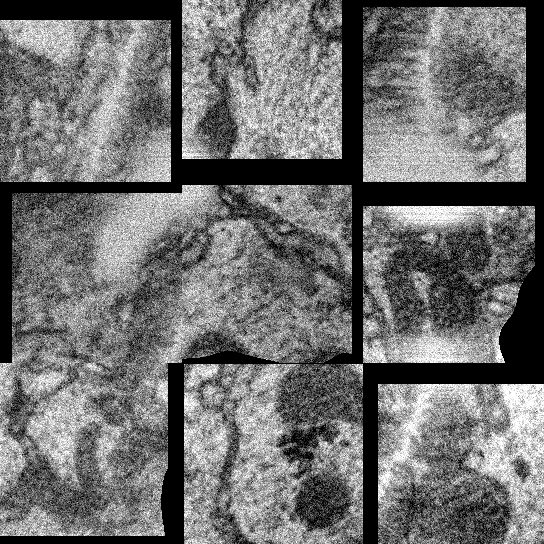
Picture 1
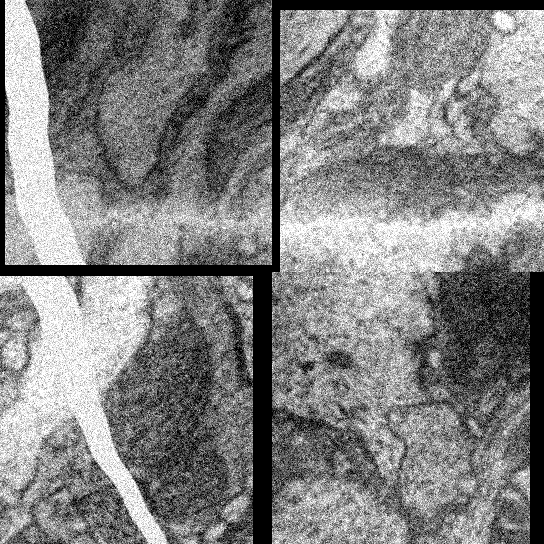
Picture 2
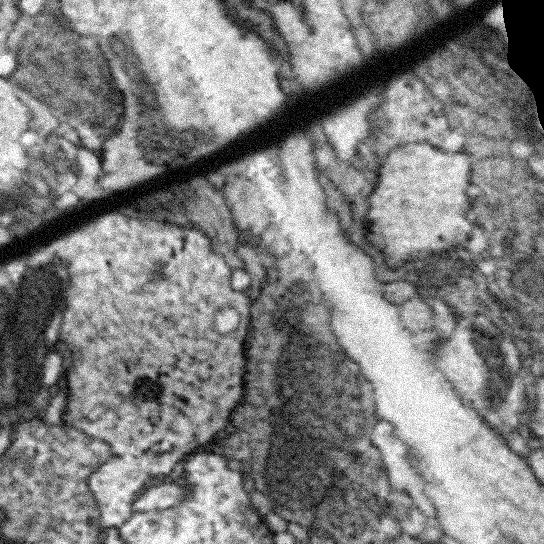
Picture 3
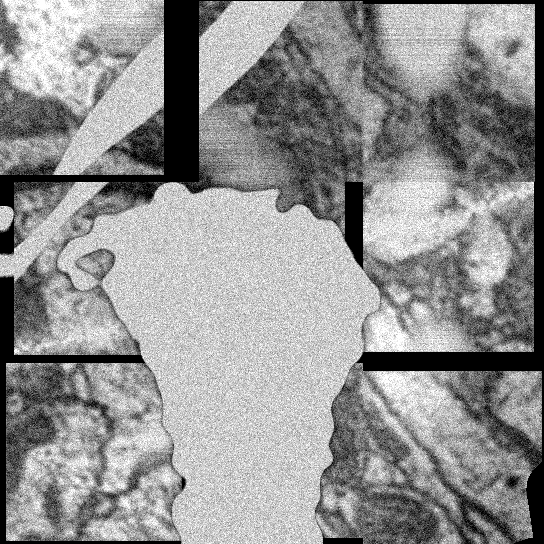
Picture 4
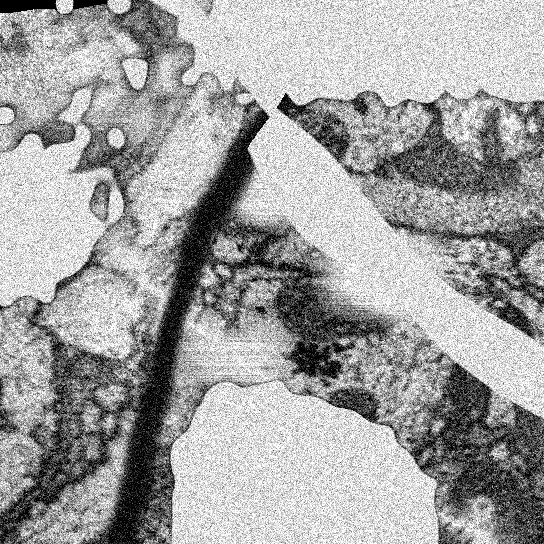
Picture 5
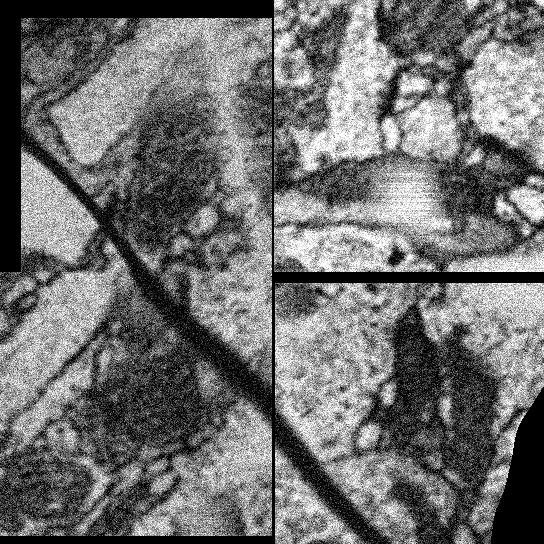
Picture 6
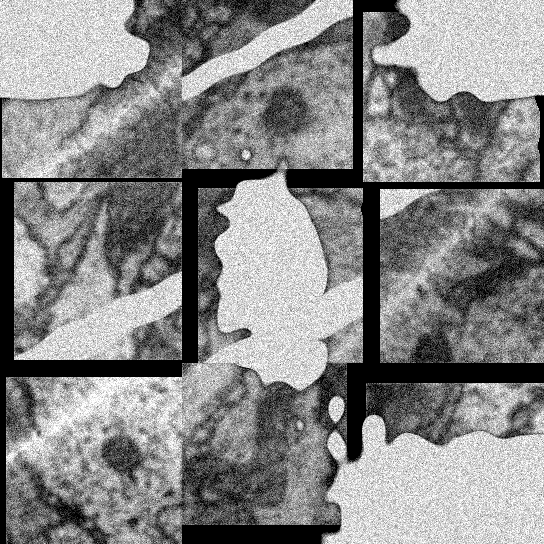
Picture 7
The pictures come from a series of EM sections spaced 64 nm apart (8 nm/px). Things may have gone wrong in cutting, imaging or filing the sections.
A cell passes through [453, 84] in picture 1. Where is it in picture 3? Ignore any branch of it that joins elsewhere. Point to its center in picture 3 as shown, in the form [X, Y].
[302, 423]

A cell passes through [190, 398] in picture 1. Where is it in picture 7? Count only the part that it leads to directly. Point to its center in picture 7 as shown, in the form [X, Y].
[155, 269]

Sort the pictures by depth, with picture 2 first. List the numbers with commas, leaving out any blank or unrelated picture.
2, 3, 7, 6, 4, 5, 1

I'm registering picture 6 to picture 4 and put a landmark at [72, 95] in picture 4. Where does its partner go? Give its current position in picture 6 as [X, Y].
[322, 160]

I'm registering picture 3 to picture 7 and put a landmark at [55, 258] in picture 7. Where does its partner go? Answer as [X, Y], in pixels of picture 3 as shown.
[350, 213]

